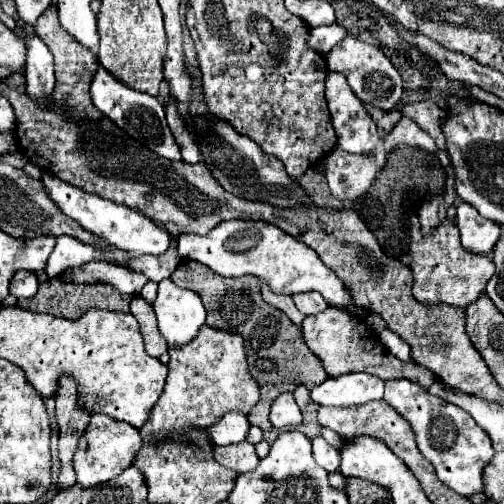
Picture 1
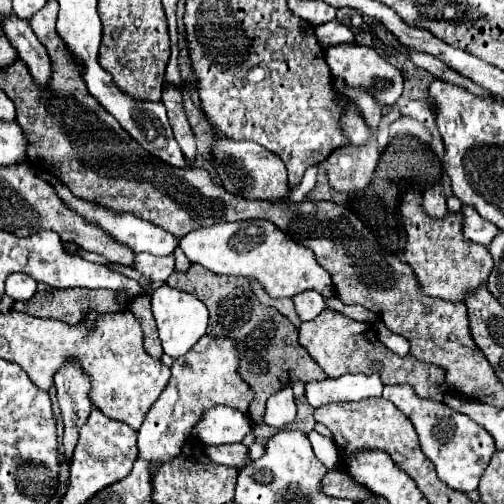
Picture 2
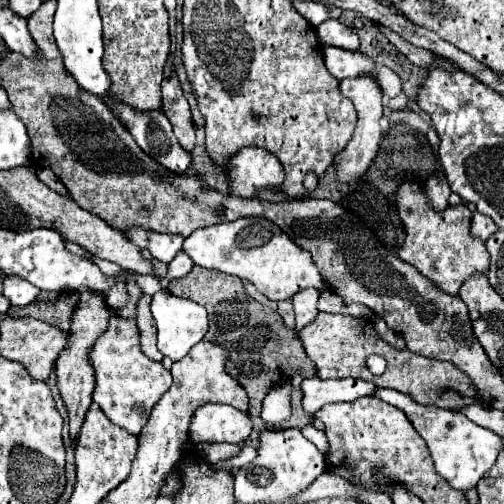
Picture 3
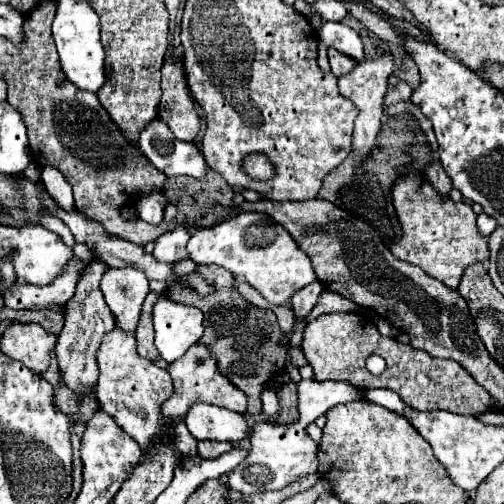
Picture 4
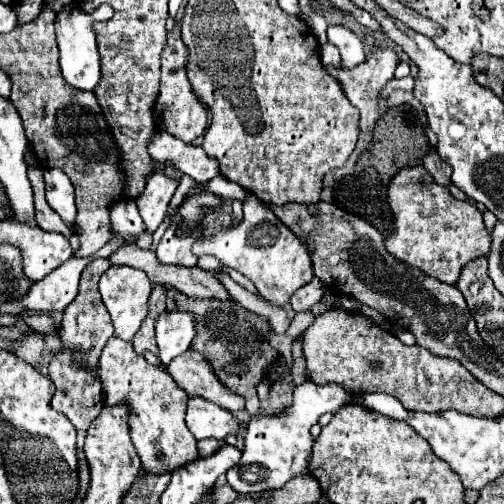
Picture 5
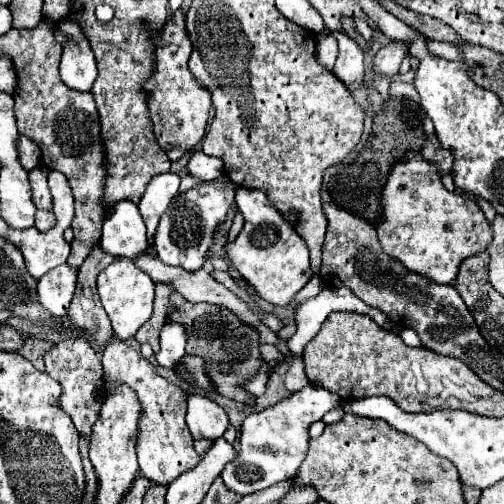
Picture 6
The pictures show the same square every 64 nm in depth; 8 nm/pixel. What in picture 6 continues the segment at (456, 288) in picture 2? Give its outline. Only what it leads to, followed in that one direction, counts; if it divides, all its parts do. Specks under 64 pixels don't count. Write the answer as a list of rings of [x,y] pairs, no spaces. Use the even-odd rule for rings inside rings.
[[[408,152],[408,160],[402,160],[400,164],[396,164],[396,168],[392,168],[380,202],[382,214],[380,222],[374,222],[374,228],[378,232],[382,250],[388,256],[400,260],[408,270],[422,274],[430,282],[452,284],[452,280],[458,274],[460,262],[468,256],[482,252],[492,242],[492,228],[480,206],[472,198],[448,192],[440,182],[440,172],[436,172],[436,166],[428,164],[418,152]]]

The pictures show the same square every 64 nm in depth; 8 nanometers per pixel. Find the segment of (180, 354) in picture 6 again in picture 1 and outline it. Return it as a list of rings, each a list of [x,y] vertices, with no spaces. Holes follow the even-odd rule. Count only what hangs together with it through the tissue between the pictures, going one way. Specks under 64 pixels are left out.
[[[169,278],[158,284],[152,308],[168,348],[190,344],[206,322],[206,308],[200,297],[191,290],[176,286]]]

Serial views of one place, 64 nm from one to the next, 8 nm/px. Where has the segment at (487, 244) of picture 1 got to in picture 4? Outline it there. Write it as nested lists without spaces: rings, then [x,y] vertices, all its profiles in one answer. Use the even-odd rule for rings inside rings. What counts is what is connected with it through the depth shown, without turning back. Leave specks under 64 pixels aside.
[[[488,214],[478,216],[478,230],[480,230],[482,236],[490,236],[496,226],[498,224],[496,224],[496,220],[492,220],[492,216],[488,216]]]

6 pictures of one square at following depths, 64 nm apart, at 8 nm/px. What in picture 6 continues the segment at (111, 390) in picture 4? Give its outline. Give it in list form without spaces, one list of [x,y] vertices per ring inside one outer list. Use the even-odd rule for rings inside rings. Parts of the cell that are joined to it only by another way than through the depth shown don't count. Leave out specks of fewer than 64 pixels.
[[[114,340],[106,346],[102,354],[102,366],[104,366],[104,382],[106,388],[114,388],[116,384],[128,384],[142,402],[142,416],[138,422],[138,464],[140,470],[148,480],[160,486],[168,486],[172,480],[176,480],[182,472],[190,470],[190,466],[196,466],[202,458],[196,454],[192,442],[192,434],[186,426],[186,394],[182,388],[166,380],[164,376],[156,374],[154,366],[140,358],[140,354],[126,346],[122,340]]]

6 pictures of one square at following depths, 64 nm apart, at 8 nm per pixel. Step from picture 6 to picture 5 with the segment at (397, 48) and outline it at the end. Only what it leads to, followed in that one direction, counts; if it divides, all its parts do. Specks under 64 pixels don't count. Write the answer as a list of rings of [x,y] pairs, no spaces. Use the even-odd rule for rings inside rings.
[[[382,48],[372,58],[362,62],[360,66],[338,72],[336,68],[326,68],[330,74],[340,80],[340,86],[348,100],[360,110],[360,130],[372,132],[378,114],[378,98],[382,86],[394,76],[394,70],[398,66],[398,54],[392,48]]]

